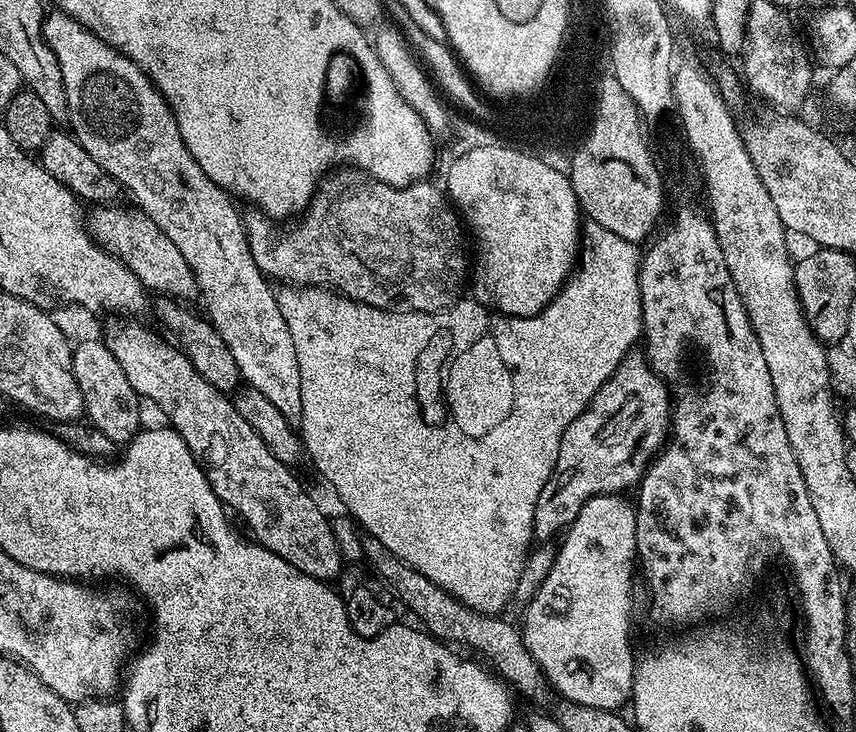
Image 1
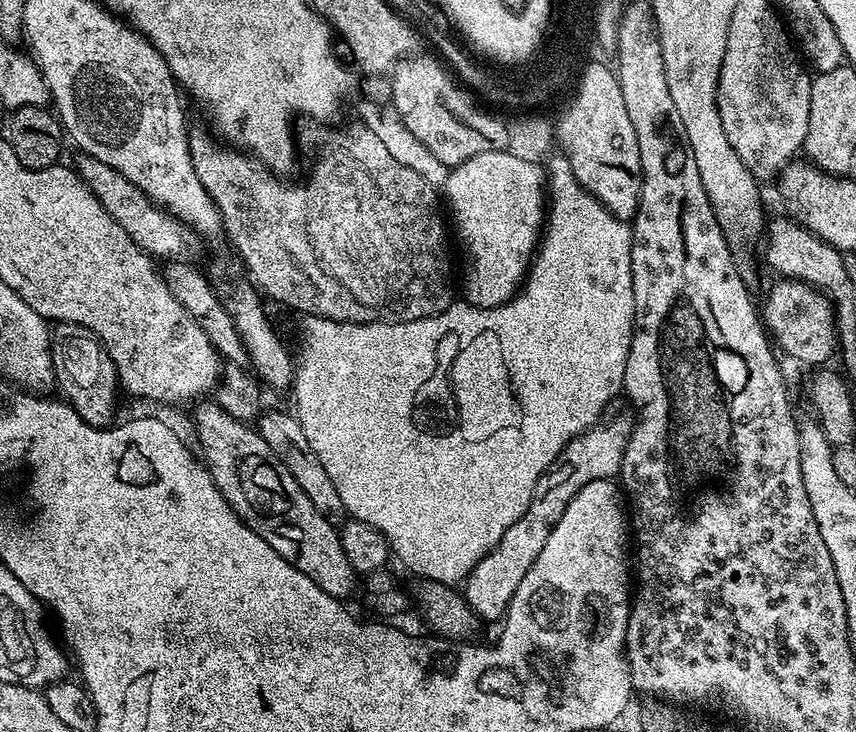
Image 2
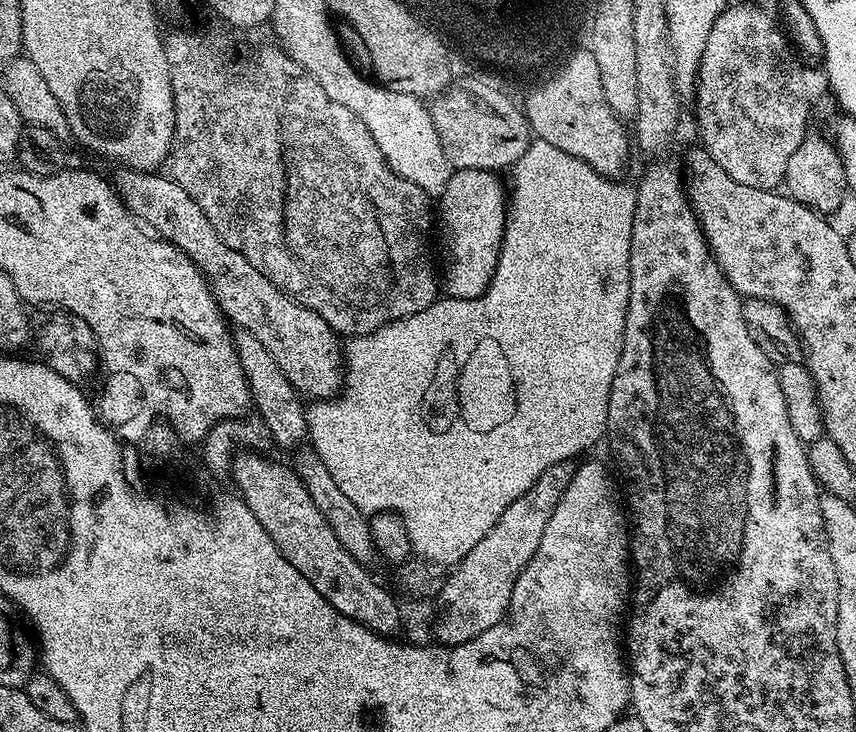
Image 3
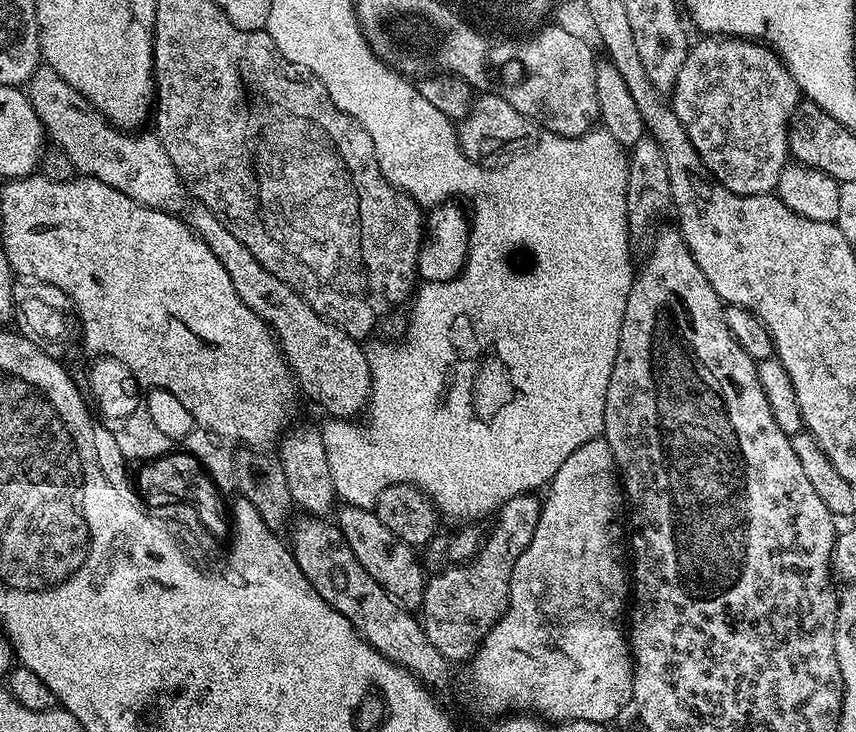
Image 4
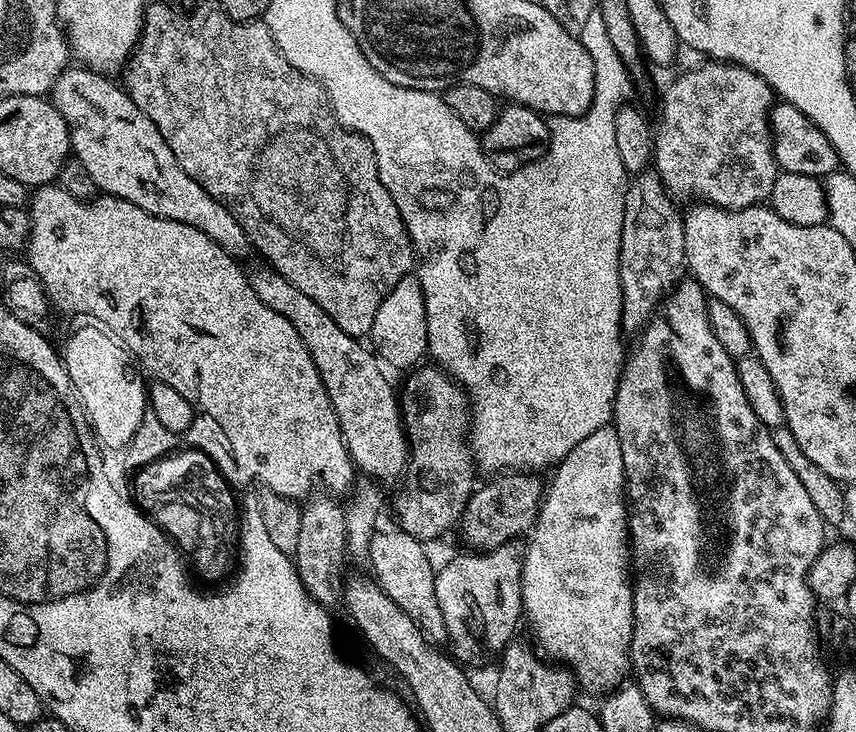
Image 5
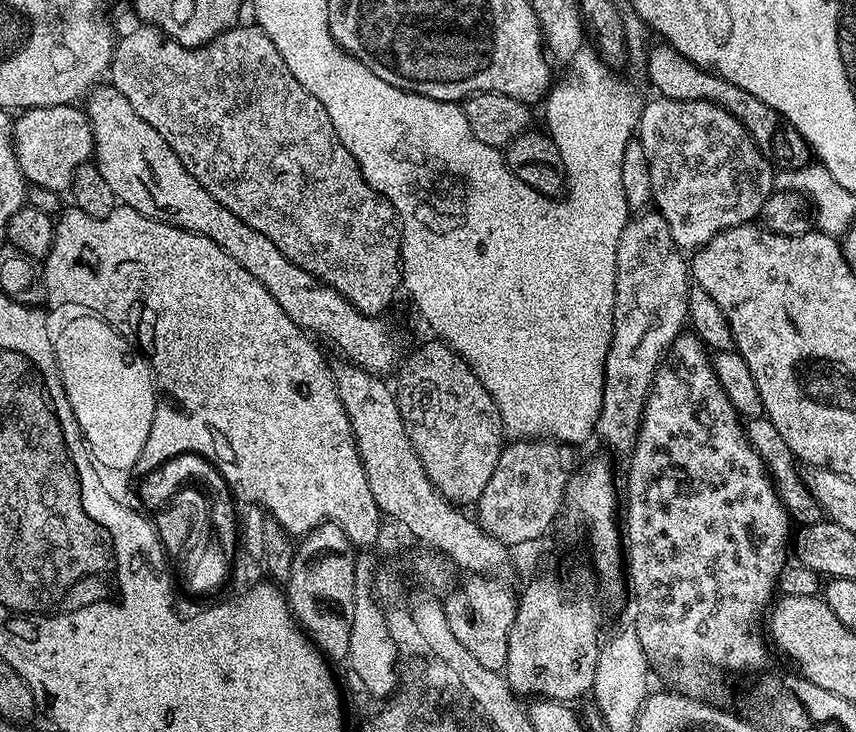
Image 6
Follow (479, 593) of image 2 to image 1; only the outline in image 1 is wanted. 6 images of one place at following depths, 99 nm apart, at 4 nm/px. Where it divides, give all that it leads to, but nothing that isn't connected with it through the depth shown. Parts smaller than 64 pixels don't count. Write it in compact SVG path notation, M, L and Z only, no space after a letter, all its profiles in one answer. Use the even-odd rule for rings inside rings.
M639 351L629 352L628 357L598 390L598 394L594 394L592 401L588 403L588 409L578 414L578 418L574 418L570 426L566 426L562 442L558 446L558 462L546 486L542 486L542 494L538 494L538 506L534 506L533 537L540 542L551 541L555 532L563 533L574 522L574 518L590 498L624 494L627 493L627 488L635 489L670 435L673 403L668 385L656 375L647 359Z

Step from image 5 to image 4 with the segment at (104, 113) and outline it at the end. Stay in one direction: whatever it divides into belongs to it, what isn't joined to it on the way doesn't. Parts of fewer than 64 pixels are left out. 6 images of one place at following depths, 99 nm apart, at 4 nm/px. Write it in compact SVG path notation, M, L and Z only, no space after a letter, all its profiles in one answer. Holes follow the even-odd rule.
M41 63L28 79L26 91L47 139L62 149L70 162L74 162L80 176L93 176L114 190L122 190L126 198L134 198L134 202L157 208L159 212L176 214L185 207L186 189L178 170L174 162L170 162L170 154L166 154L160 139L151 131L133 134L111 124L97 108L82 98L82 94L78 94L78 90L74 90L74 86L58 78L54 69L45 63Z

